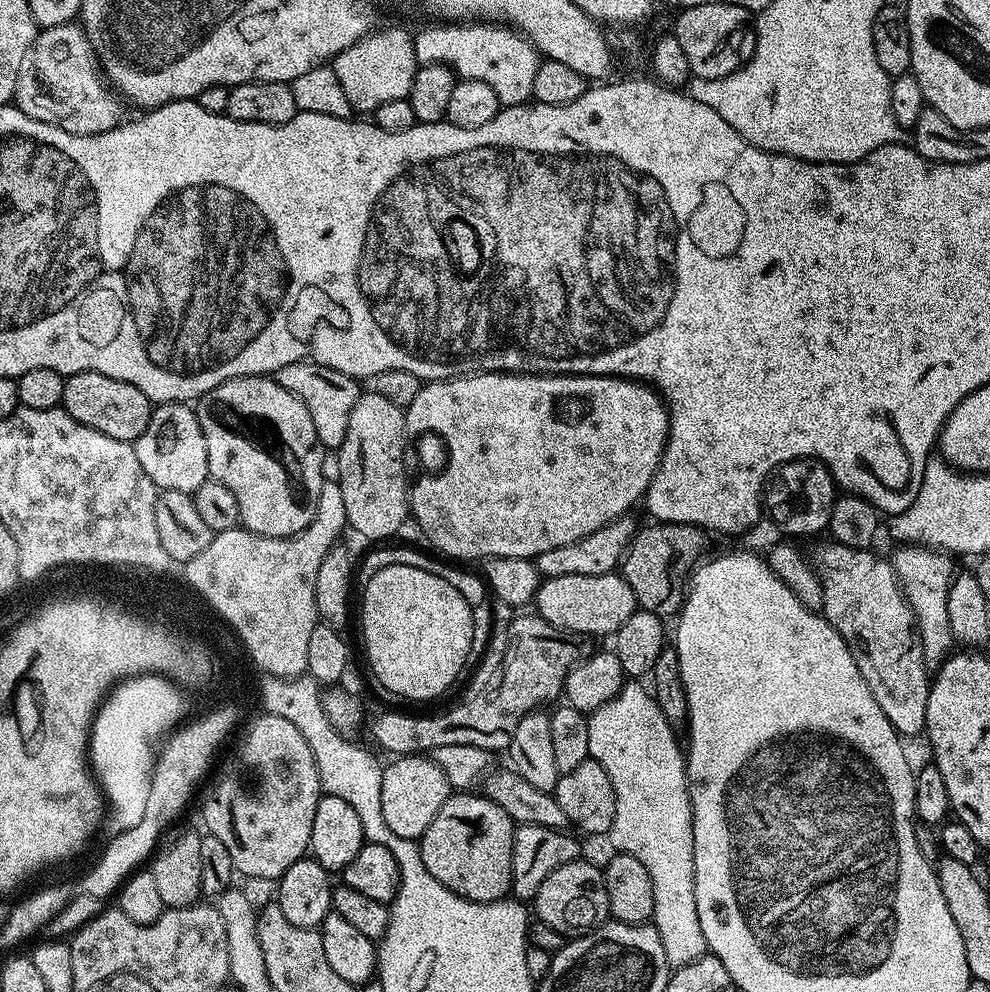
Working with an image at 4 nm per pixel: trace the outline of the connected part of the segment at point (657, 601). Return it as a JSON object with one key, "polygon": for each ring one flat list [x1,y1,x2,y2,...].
{"polygon":[[652,522,649,525,649,528,641,532,639,529,633,535,622,557,622,575,643,611,667,618,671,612,672,615,679,613,684,603,686,581,694,565,701,559,700,551,704,548,706,532,695,524]]}

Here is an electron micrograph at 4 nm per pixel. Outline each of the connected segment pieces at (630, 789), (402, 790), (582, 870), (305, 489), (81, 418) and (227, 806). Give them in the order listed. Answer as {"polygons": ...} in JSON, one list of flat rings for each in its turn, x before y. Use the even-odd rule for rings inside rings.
{"polygons":[[[628,682,618,695,606,702,597,712,588,716,590,726,591,759,597,760,610,774,610,782,616,795,616,813,612,829,606,834,612,839,617,853,628,852,650,874,654,890,654,910,651,923,662,938,662,950,666,954,669,969,675,970,694,962,708,952,708,943,698,922,698,902,694,894,694,826,692,825,692,803,688,793,688,770,686,752,676,741,673,721,662,712,653,693,643,688,640,682]],[[427,755,396,756,393,761,393,764,383,765,382,814,386,817,386,826,390,826,398,838,419,841,426,826,434,822,434,814,438,814,448,801,450,785,446,774,442,774,442,770]],[[577,858,554,870,538,886,534,897,534,916,539,923,554,926,565,938,575,938,609,919,608,899,604,889,604,873,599,867]],[[239,376,233,380,223,380,218,387,195,401,194,407,198,418,198,426,202,426,202,434,206,438,208,475,211,479,222,482,222,486,226,486,230,490,230,494,234,494,240,510,240,524,257,536,296,536,303,528,310,526,326,479,326,473,324,473,326,449,320,443,314,426,314,418,310,418,310,410,306,405,294,394,290,394,290,390,283,388,274,378,268,376]],[[76,372,64,381,62,407,78,422,102,434,110,434,110,438,134,442,142,430,146,430,154,404,146,398,146,394,142,394,142,390,138,390,138,386,130,386,130,382,106,378,106,374,97,372]],[[260,714,260,717,245,730,244,737,236,744,236,749,225,758,224,769,221,770,220,777,209,786,208,793,204,796,204,824,208,827,207,831,211,836,218,838,218,842,222,842,222,846,226,846,226,850,230,850,232,867,239,875,241,872,242,875,253,876,256,880,276,882,284,875,287,868,294,866,294,862,305,859,310,848,310,826,314,826,314,810,318,810,321,795,318,766,314,762,314,754,310,754,310,746,306,742,306,738,302,738,302,734,298,734,298,729,290,722,286,722,286,718]]]}

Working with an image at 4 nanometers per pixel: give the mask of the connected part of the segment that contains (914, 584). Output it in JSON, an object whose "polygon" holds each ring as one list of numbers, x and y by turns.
{"polygon":[[904,546,894,559,896,577,900,580,900,587,904,589,904,597,916,616,916,626,920,633,920,642,924,646,924,659,928,662,940,662,949,655,953,647,952,631,950,630,950,616,946,614,946,598,950,583,947,555,936,550,929,550,919,546]]}

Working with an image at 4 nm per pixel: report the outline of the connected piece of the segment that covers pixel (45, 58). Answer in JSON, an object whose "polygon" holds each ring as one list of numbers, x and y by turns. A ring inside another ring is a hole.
{"polygon":[[79,23,37,31,35,42,26,58,22,58,15,107,38,122,56,124,62,130,79,136,97,136,120,127,122,117,120,104,116,101,117,93,108,92,107,86,100,81,95,59,92,41]]}

